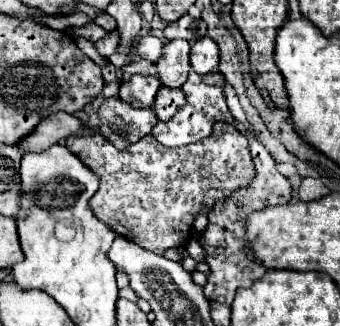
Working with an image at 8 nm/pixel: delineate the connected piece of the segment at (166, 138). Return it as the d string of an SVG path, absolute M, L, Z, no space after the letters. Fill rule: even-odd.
M190 71L188 81L182 85L182 91L186 95L186 105L166 123L158 123L152 129L152 135L166 147L182 147L182 145L190 145L196 141L202 141L206 135L210 135L212 125L216 121L226 121L230 125L234 125L236 129L240 129L240 123L230 115L226 99L224 99L224 77L214 71L214 73L206 73L206 75L198 75L196 71Z

